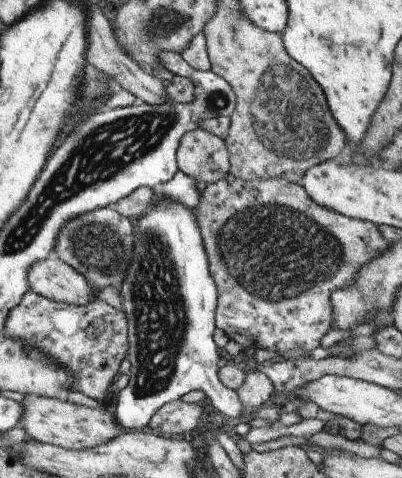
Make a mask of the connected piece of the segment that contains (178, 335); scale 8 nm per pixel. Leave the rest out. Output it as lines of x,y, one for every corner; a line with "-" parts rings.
164,197
156,198
154,204
132,223
132,258
118,286
121,310
127,322
128,348
125,356
130,362
129,382
116,396
115,421
124,432
144,429
160,406
178,400
190,390
202,390
206,402
228,421
248,424
251,414
244,410
237,394
226,388
217,377
222,362
212,341
217,288
209,273
209,260
193,210

